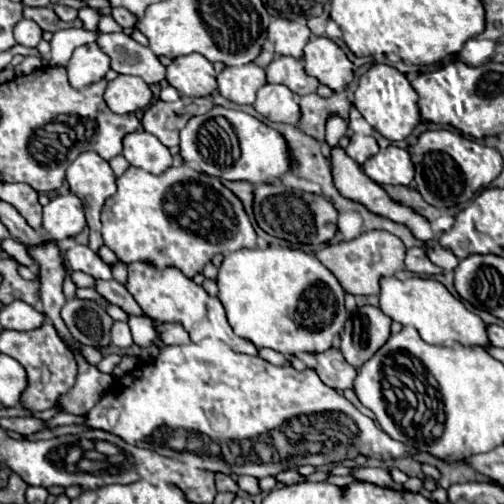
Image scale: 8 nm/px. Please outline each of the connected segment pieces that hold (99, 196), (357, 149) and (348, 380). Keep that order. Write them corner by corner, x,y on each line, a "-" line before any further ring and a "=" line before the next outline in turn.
86,151
80,153
78,159
66,169
66,181
70,183
70,191
84,203
86,221
90,227
90,243
88,247
96,253
102,247
100,241
100,209
104,201
116,193
116,177
98,153
=
352,135
350,145
344,149
350,159
354,159
358,165
362,165
366,159
378,153
378,143
370,135
=
330,349
330,351
318,353
314,357
318,361
316,373
328,387
332,387
336,391
352,389
354,379
356,379
356,369
346,363
346,359
342,357
340,351

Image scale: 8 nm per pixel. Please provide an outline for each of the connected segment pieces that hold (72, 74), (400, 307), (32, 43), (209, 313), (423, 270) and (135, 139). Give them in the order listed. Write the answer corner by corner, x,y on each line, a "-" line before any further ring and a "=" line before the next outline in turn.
88,43
74,49
66,71
70,85
76,89
84,89
104,79
104,75
110,71
110,59
96,43
=
386,277
380,281
380,309
392,319
398,321
404,327
414,327
420,337
430,343
430,345
444,345
452,347
456,343
470,345
470,347
490,347
486,323
472,311
468,311
462,301
454,299
448,289
436,281
436,279
396,279
396,277
=
22,19
16,27
14,27
14,37
20,45
24,47
36,47
42,39
42,29
30,21
30,19
=
130,263
128,265
128,291
136,299
136,303
144,309
146,315
160,319
160,321
178,321
184,325
184,329
190,333
190,339
194,343
200,343
202,339
220,339
226,345
230,345
238,353
248,353
252,357
258,357
258,349
246,341
234,335
232,327
226,321
224,307
218,297
208,297
208,293
196,285
192,279
184,277
178,269
154,269
148,263
=
412,247
406,253
406,269
420,273
420,275
442,275
444,269
436,267
428,255
426,255
426,247
=
134,131
124,139
124,153
130,165
140,167
148,173
160,175
172,165
172,155
154,135
146,131

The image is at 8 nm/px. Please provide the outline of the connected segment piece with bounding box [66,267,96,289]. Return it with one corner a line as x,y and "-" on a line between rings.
66,267
68,269
68,275
72,277
72,281
76,283
76,287
80,289
80,287
90,287
90,289
94,289
96,287
96,279
92,277
92,275
88,275
88,273
82,273
82,271
72,271
70,267

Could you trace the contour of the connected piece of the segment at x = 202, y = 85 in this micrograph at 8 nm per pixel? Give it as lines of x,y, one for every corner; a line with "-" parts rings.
184,55
172,61
166,81
186,97
208,97
216,91
216,71
202,55

